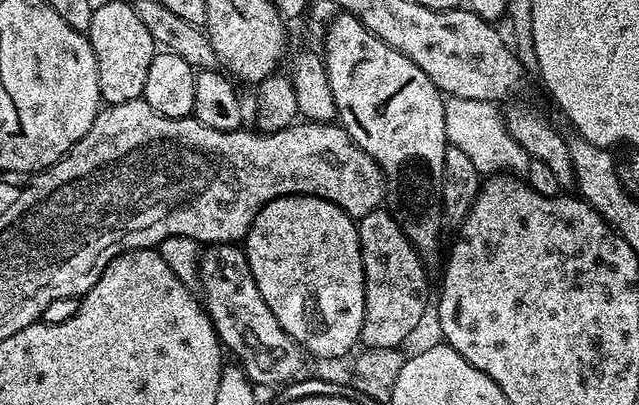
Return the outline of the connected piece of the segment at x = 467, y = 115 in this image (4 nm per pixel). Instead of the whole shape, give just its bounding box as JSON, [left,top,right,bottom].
[444,98,532,177]

